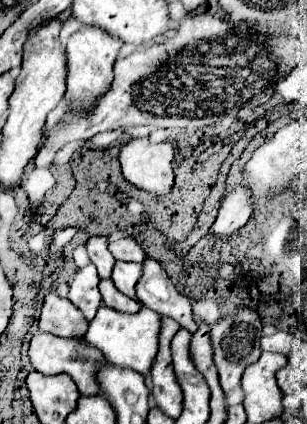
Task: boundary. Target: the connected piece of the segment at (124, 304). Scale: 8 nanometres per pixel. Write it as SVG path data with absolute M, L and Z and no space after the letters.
M107 278L107 280L101 280L101 284L99 284L99 290L101 290L103 302L105 302L107 306L115 308L115 310L123 310L123 312L129 312L129 314L133 314L133 312L139 312L139 310L143 308L143 306L141 306L141 302L137 302L137 300L129 298L127 294L119 292L119 290L115 288L115 284L113 284L113 280L111 280L111 278Z

